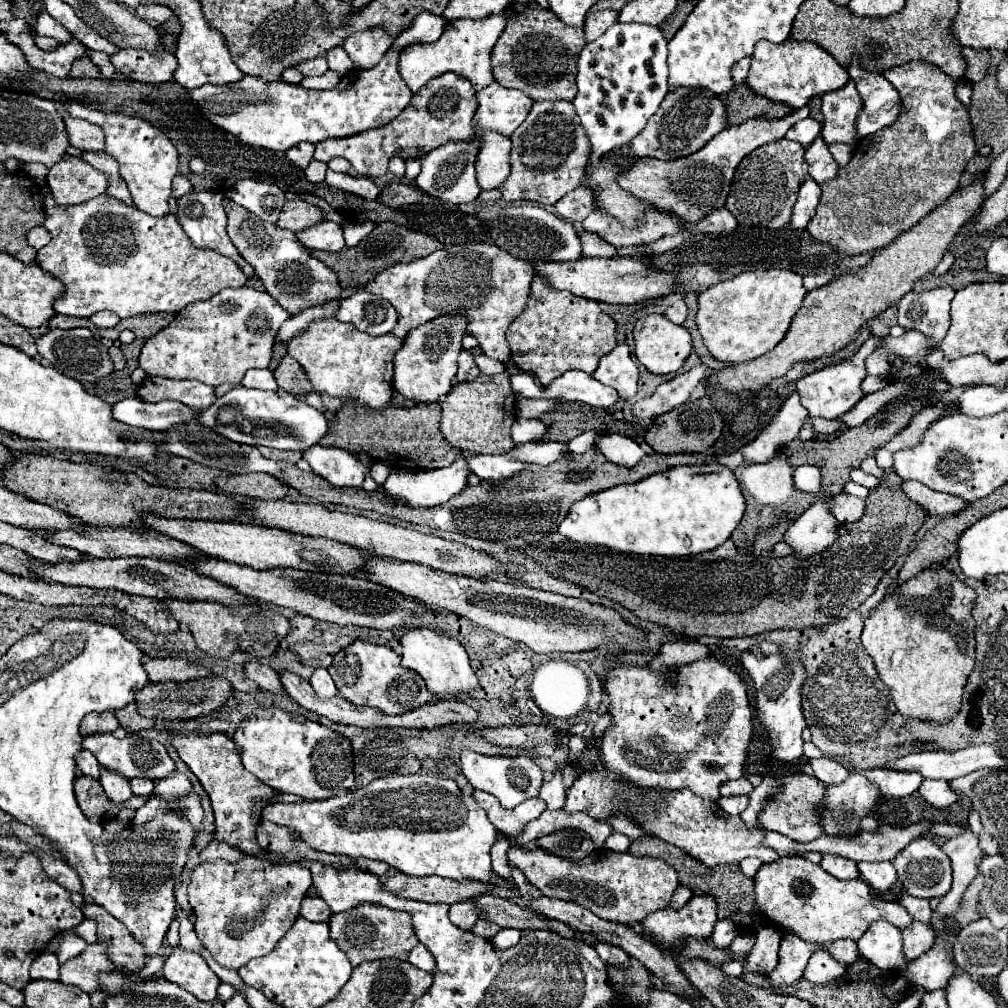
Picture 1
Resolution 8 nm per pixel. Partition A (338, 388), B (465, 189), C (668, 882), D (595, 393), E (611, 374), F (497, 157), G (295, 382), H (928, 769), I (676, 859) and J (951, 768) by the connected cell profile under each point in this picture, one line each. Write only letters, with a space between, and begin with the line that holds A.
A
B
C
D
E
F
G
H J
I

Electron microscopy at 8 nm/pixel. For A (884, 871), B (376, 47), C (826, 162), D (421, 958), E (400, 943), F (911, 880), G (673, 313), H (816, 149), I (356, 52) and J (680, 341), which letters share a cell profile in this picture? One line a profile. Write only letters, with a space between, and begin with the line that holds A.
A
B I
C H
D
E
F
G
J

